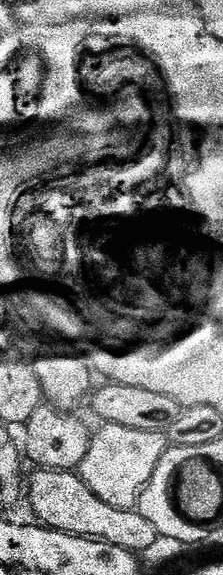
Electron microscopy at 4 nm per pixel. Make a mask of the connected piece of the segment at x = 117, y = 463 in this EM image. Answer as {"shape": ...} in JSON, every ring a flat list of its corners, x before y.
{"shape":[[121,426,99,427,100,431,92,434,90,452,78,471,85,484,106,504,119,510,131,510,139,503,140,493,150,484,158,462,168,450,169,439,154,432,134,432,132,428]]}

